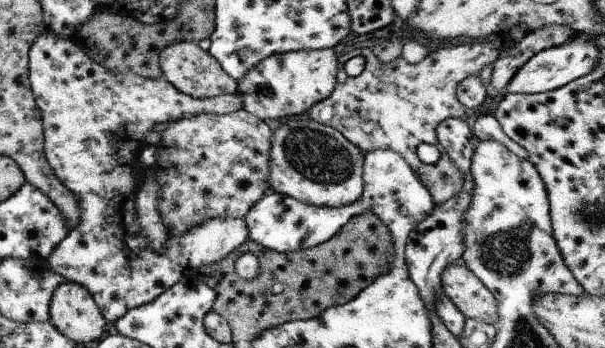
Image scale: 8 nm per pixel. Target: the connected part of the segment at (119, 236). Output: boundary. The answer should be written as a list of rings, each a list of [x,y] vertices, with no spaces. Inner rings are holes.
[[[47,29],[36,37],[28,57],[30,87],[44,124],[45,157],[54,175],[76,197],[80,205],[80,223],[69,230],[69,234],[50,253],[48,267],[68,282],[88,289],[107,322],[115,323],[127,311],[154,301],[184,277],[184,269],[216,263],[236,251],[249,238],[249,229],[243,218],[212,217],[196,225],[194,229],[188,229],[188,233],[184,233],[182,237],[168,236],[162,253],[148,249],[148,237],[140,231],[140,221],[136,215],[139,186],[135,182],[135,175],[130,174],[130,171],[140,167],[140,151],[146,145],[142,135],[154,131],[156,124],[178,121],[200,113],[234,113],[242,108],[242,100],[238,94],[196,99],[176,89],[162,76],[152,79],[136,73],[112,73],[84,53],[76,38],[56,37],[56,33]]]

